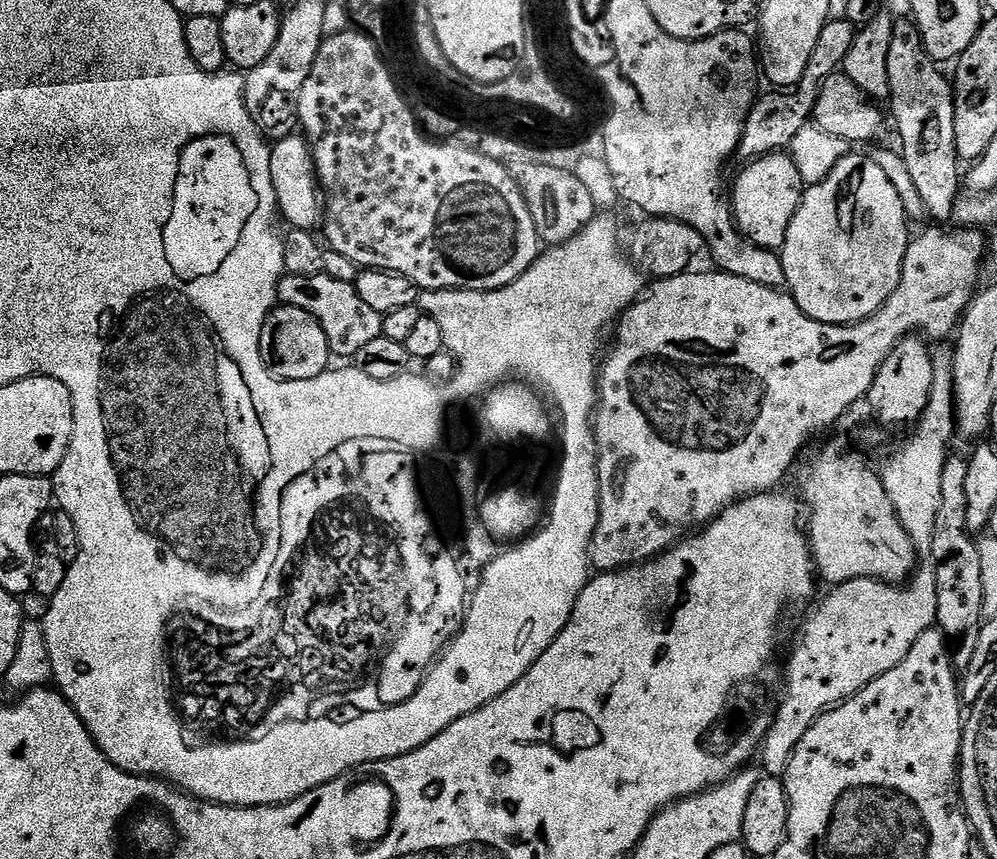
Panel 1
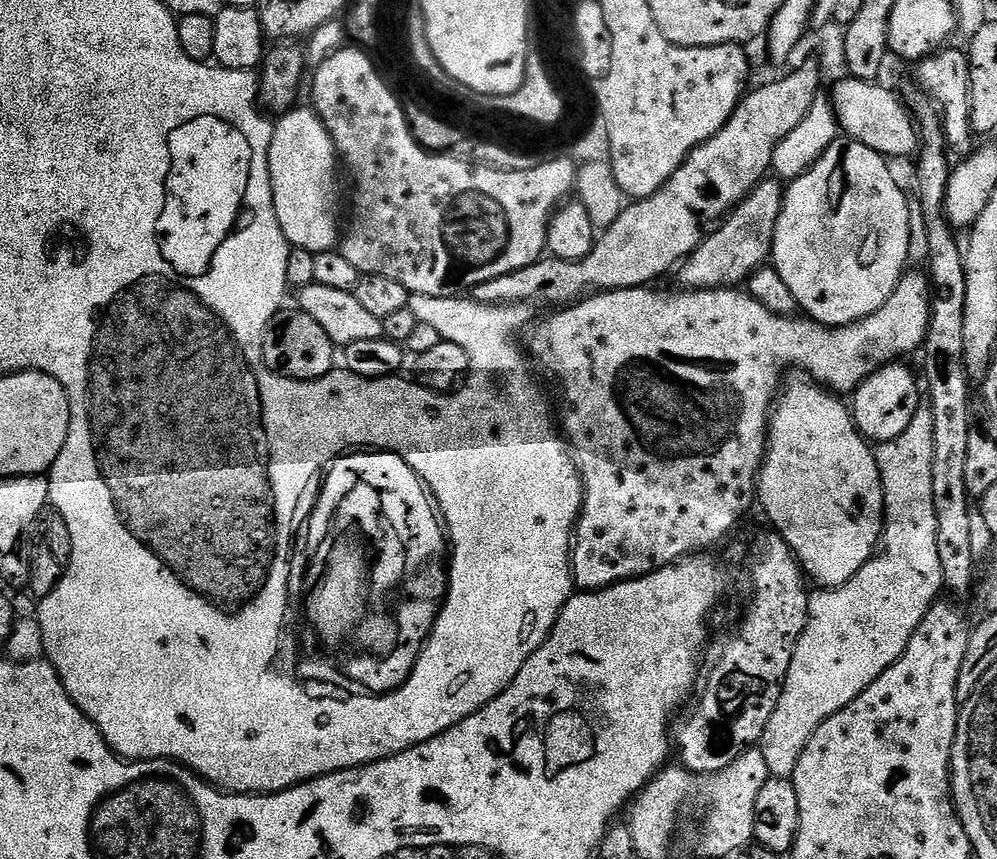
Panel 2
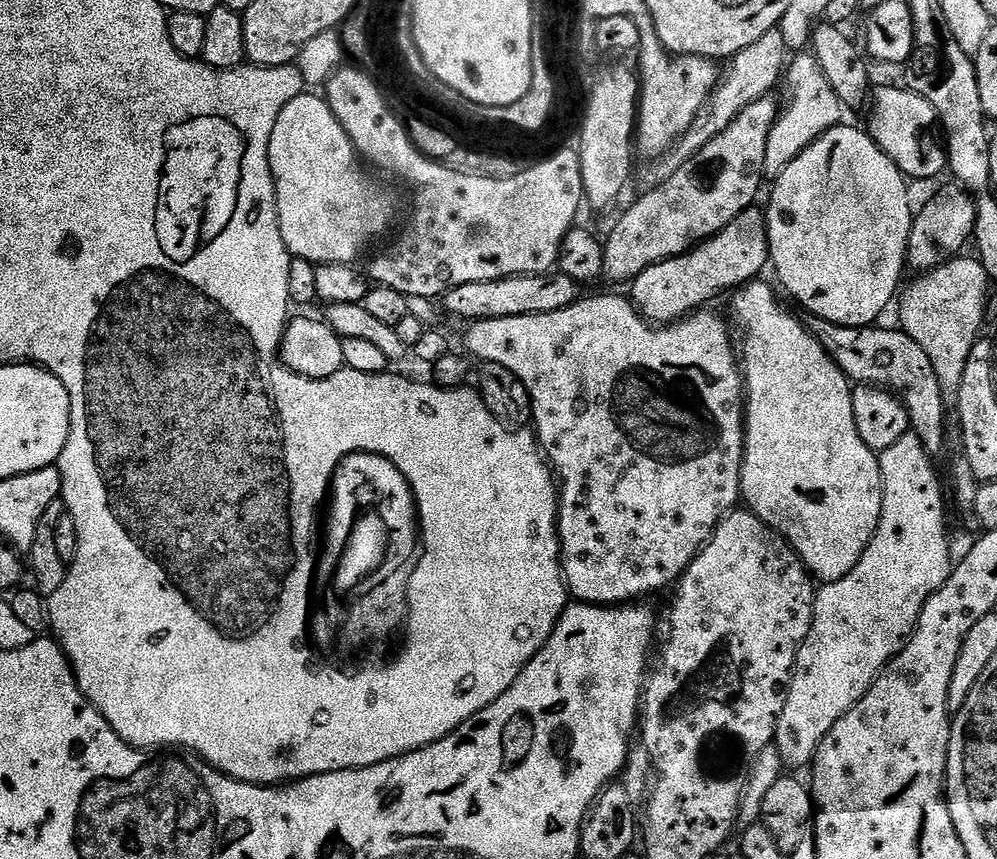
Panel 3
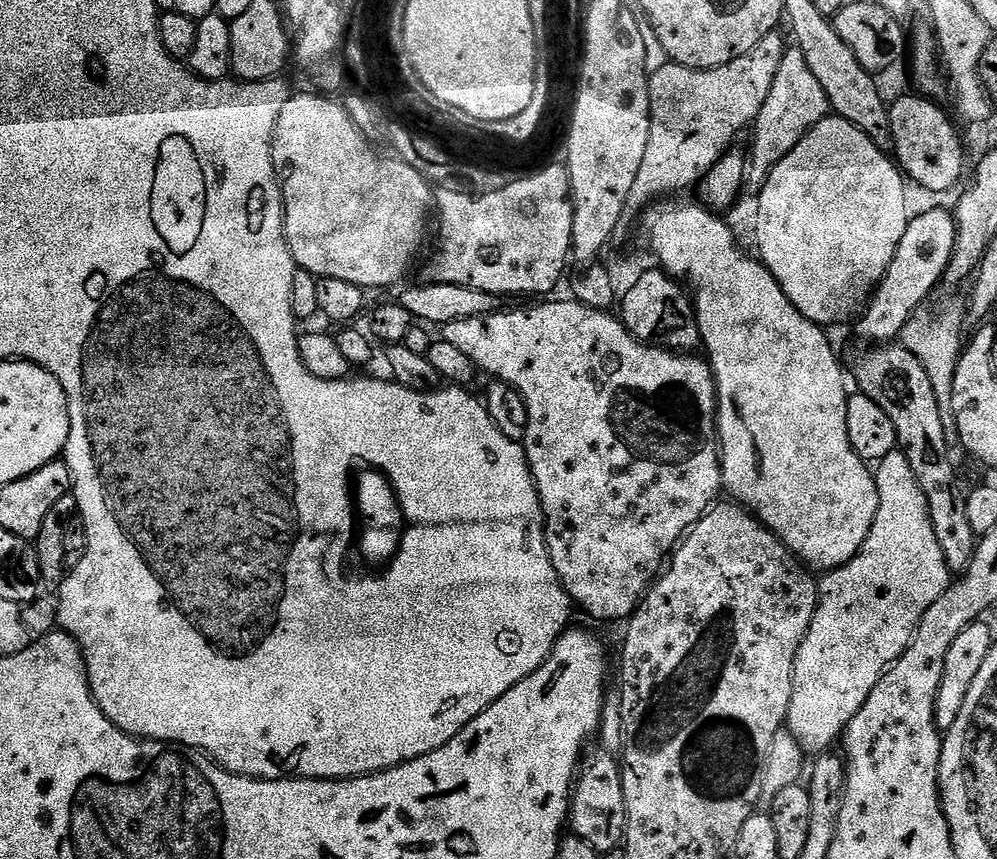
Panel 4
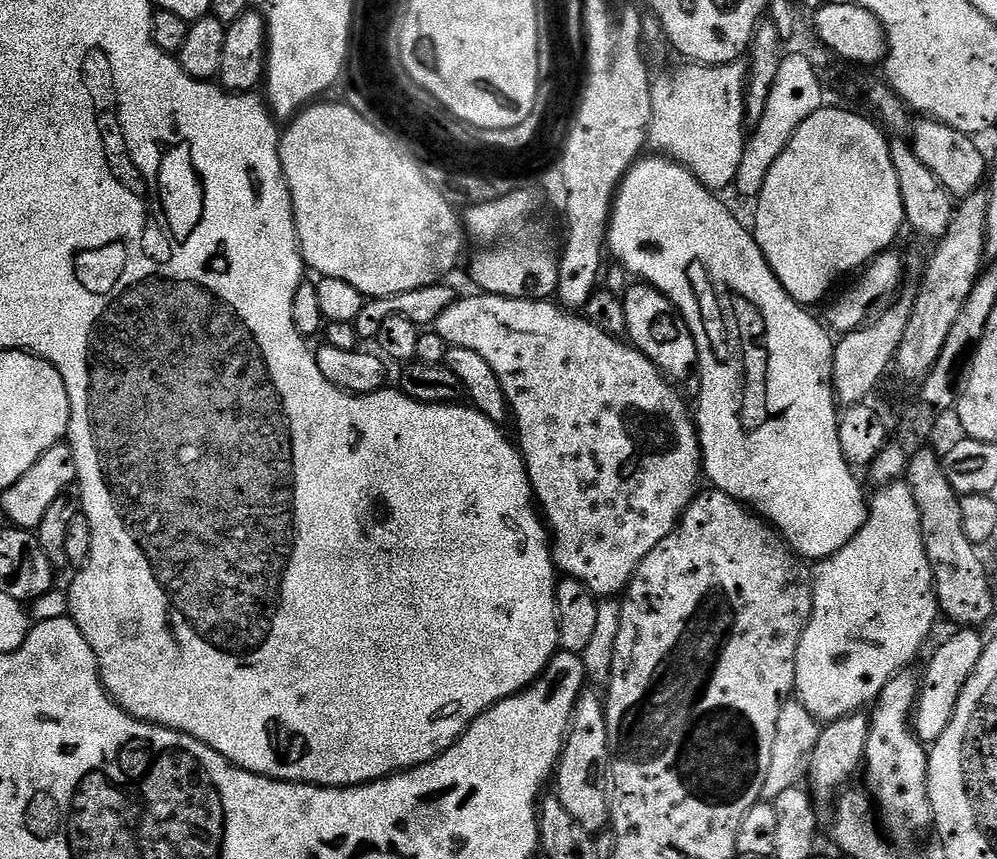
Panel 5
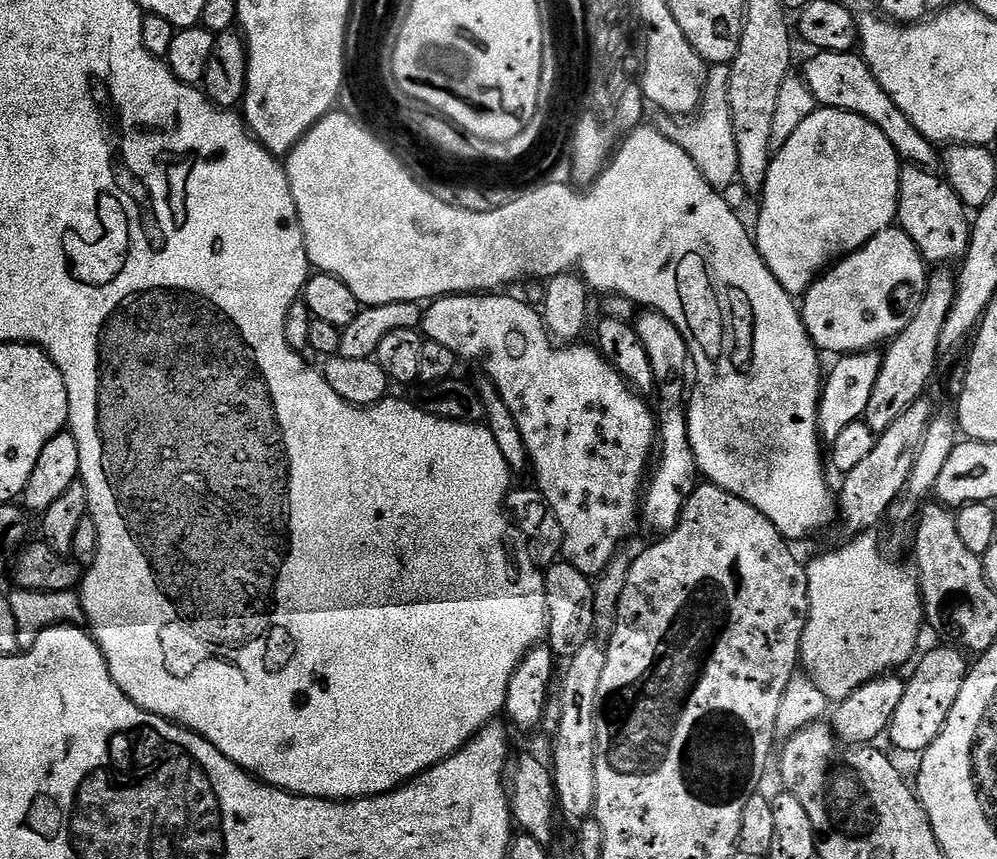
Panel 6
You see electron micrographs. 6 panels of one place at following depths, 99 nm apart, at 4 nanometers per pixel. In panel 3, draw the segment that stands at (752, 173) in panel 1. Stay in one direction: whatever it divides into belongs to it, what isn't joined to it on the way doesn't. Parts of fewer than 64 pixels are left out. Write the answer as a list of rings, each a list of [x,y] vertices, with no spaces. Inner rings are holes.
[[[753,206],[738,214],[730,226],[695,245],[683,256],[663,260],[642,270],[630,284],[630,299],[637,312],[653,326],[667,326],[711,305],[708,303],[718,299],[723,292],[731,293],[753,283],[759,277],[756,275],[770,264],[768,218],[758,209]]]

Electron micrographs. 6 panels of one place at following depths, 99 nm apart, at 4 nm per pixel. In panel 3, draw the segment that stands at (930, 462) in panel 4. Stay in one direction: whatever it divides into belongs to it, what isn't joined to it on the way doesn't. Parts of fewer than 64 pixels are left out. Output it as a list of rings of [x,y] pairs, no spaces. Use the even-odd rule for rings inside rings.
[[[801,311],[800,325],[826,350],[826,354],[848,377],[849,381],[860,386],[882,388],[893,393],[904,402],[908,412],[911,431],[922,442],[922,446],[932,458],[945,451],[945,409],[938,377],[930,358],[913,338],[899,327],[847,328],[834,322],[826,322],[813,312]]]

